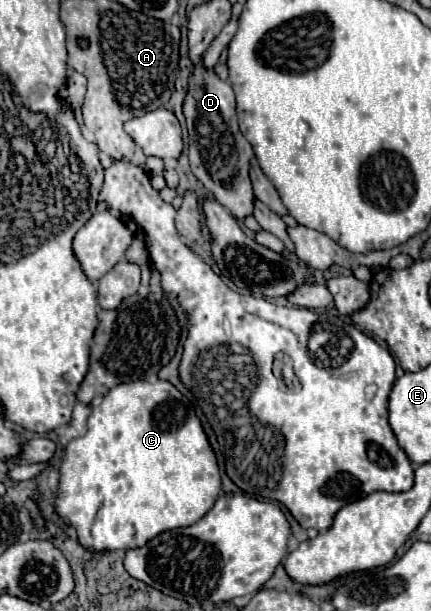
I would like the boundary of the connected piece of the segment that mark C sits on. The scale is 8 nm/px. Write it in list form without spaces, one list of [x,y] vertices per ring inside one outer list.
[[[157,380],[157,382],[129,382],[129,384],[119,384],[115,388],[109,390],[109,394],[101,400],[99,406],[93,408],[93,412],[89,414],[87,420],[87,432],[79,438],[73,438],[65,450],[63,450],[63,458],[61,458],[61,466],[59,466],[59,488],[57,488],[57,498],[55,498],[55,512],[61,518],[67,518],[67,522],[75,528],[77,532],[77,542],[85,548],[85,550],[93,550],[93,552],[113,552],[113,550],[131,550],[131,548],[141,548],[143,544],[147,544],[151,538],[155,538],[161,532],[167,530],[175,530],[175,528],[185,528],[195,524],[199,518],[203,518],[211,504],[215,504],[217,496],[221,492],[221,478],[219,478],[219,466],[215,460],[215,454],[209,446],[209,440],[199,424],[199,418],[195,416],[193,406],[189,404],[189,400],[169,382],[165,380]]]

